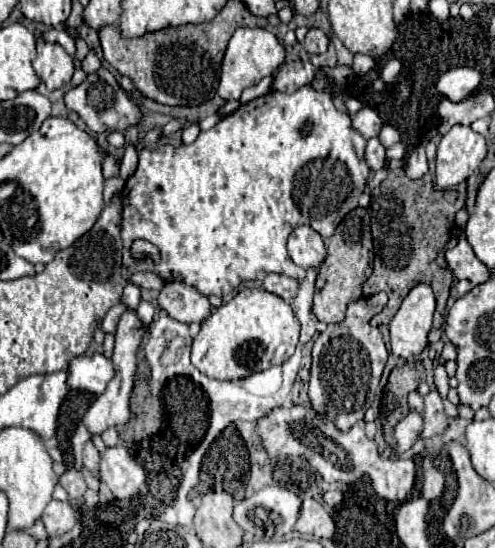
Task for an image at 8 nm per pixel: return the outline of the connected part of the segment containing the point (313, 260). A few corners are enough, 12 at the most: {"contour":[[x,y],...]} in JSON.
{"contour":[[298,226],[288,238],[288,254],[302,268],[326,258],[322,236]]}

